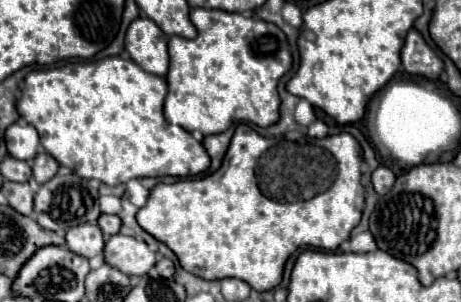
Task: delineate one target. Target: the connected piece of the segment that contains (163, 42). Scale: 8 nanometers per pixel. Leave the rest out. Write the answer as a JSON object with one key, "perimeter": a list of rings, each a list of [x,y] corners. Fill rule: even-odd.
{"perimeter":[[[137,17],[125,33],[125,51],[147,73],[165,77],[169,69],[167,39],[151,19]]]}

